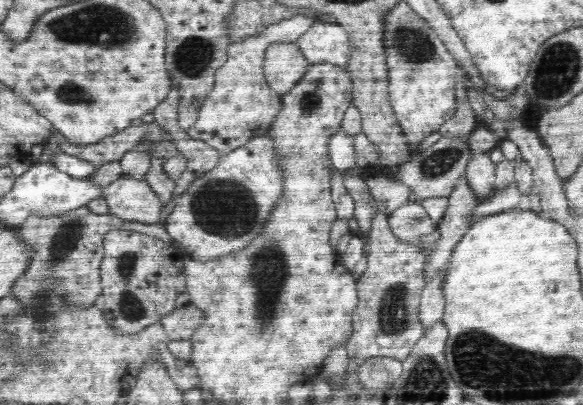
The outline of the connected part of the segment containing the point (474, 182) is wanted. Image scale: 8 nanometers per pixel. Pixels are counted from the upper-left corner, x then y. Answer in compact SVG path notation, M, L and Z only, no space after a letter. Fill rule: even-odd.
M478 154L467 163L464 173L477 203L483 202L495 189L495 165L489 154Z

